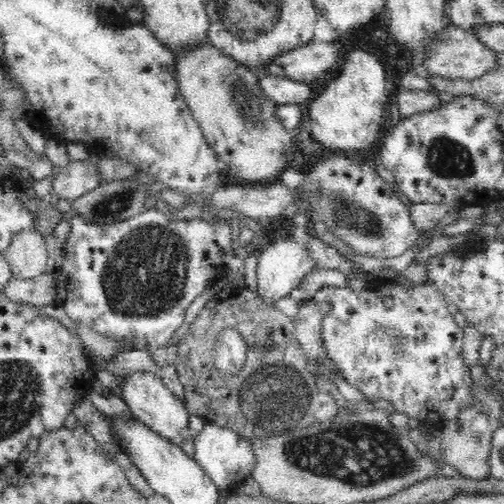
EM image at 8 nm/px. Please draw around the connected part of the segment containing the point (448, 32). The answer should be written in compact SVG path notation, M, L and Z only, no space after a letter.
M451 21L436 36L432 36L432 42L428 42L422 52L422 66L434 77L470 80L480 78L488 71L496 69L494 66L496 66L497 52L486 48L474 35L451 24Z

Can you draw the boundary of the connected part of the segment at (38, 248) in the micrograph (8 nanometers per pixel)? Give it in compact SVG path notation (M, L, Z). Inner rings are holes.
M24 228L11 237L3 256L8 260L13 276L30 278L44 272L48 260L44 237L36 228Z

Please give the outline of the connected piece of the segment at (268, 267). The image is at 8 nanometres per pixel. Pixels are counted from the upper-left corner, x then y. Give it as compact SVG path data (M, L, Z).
M292 238L264 247L257 262L257 286L253 289L258 295L261 310L274 308L277 300L288 296L295 288L298 288L304 276L315 267L312 259L307 256L305 246L295 242Z

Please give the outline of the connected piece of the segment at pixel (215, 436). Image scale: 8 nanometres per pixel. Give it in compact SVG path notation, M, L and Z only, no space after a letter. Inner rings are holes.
M206 422L202 426L202 430L194 433L192 439L195 453L193 460L204 469L204 473L214 481L218 490L230 491L236 484L246 477L250 477L252 464L256 458L253 454L252 445L248 445L246 439L240 437L232 429L218 427L210 422Z

